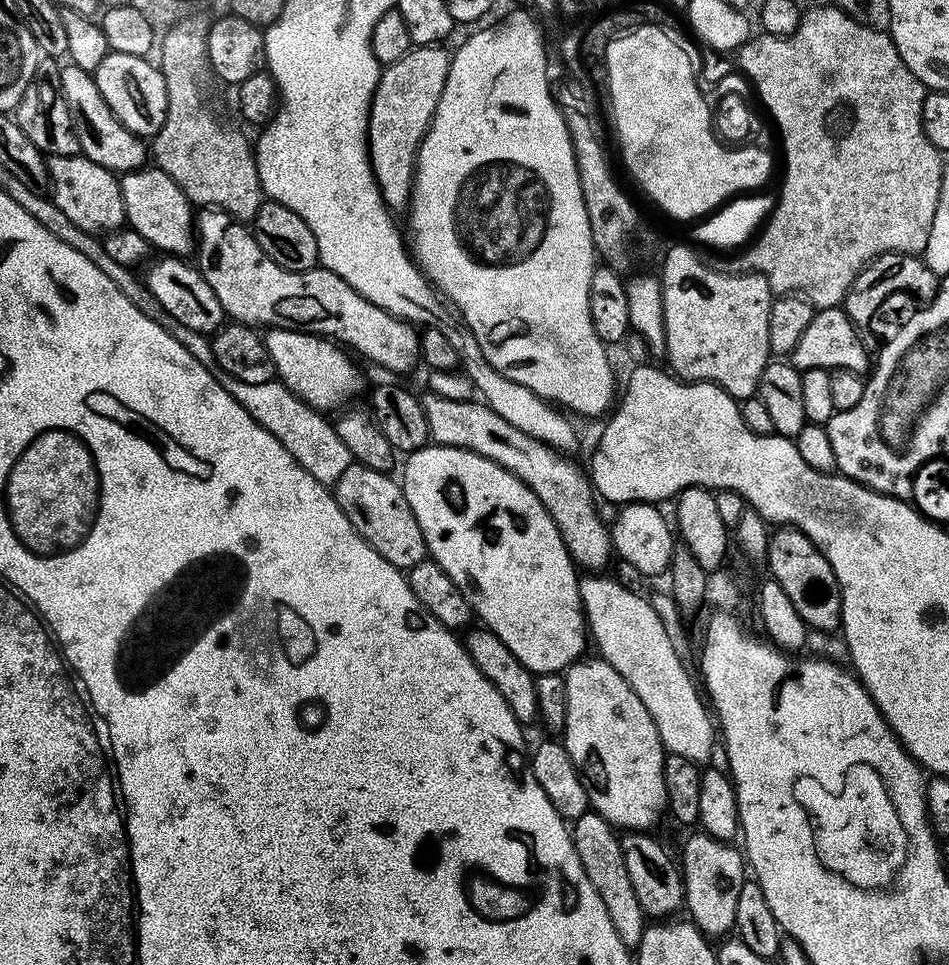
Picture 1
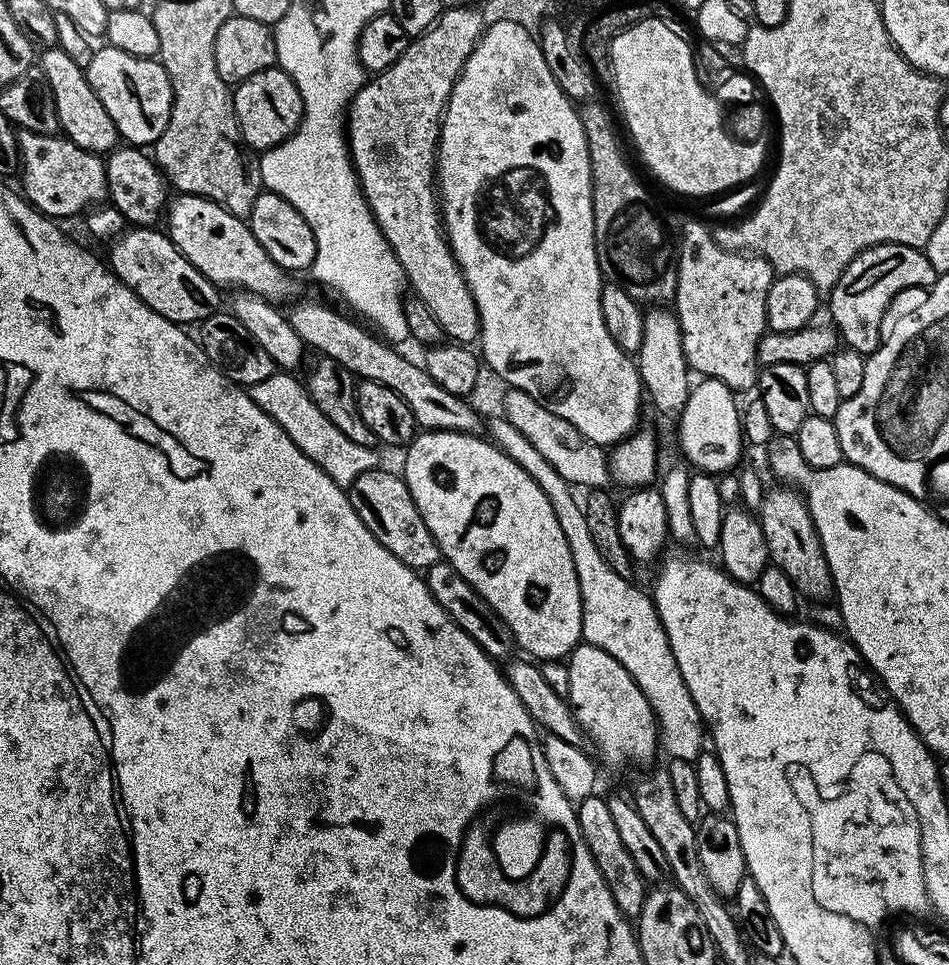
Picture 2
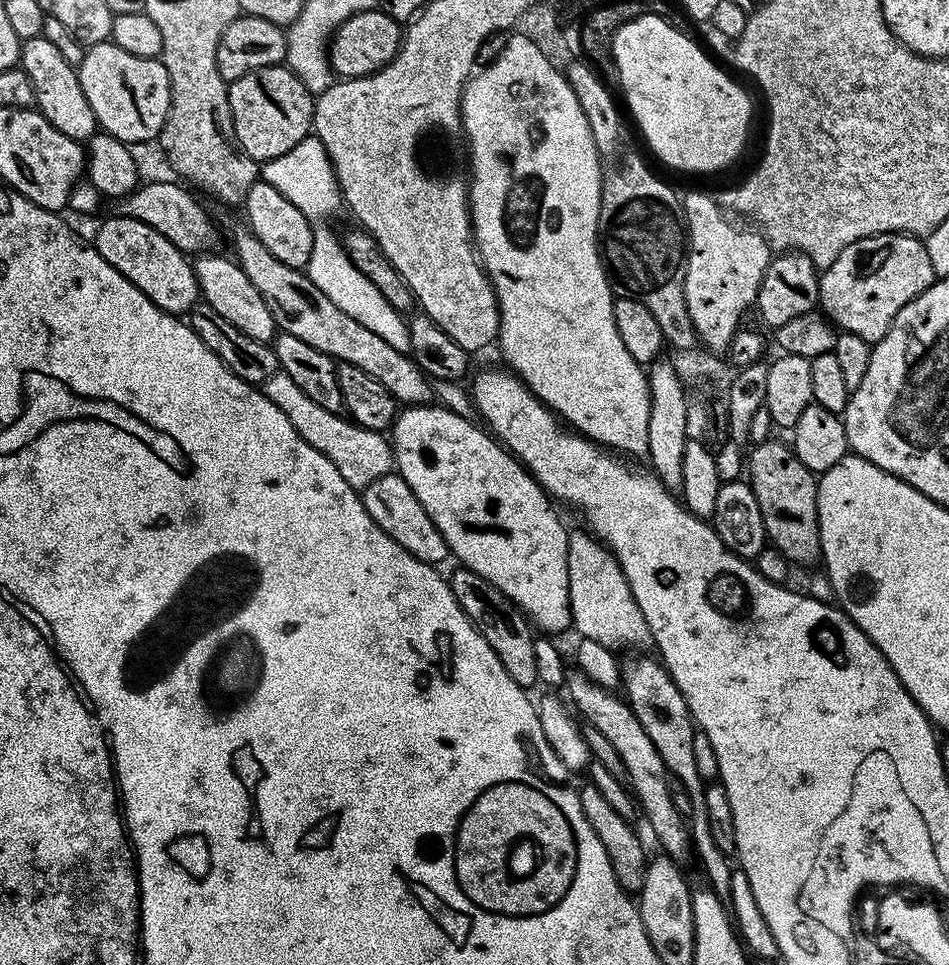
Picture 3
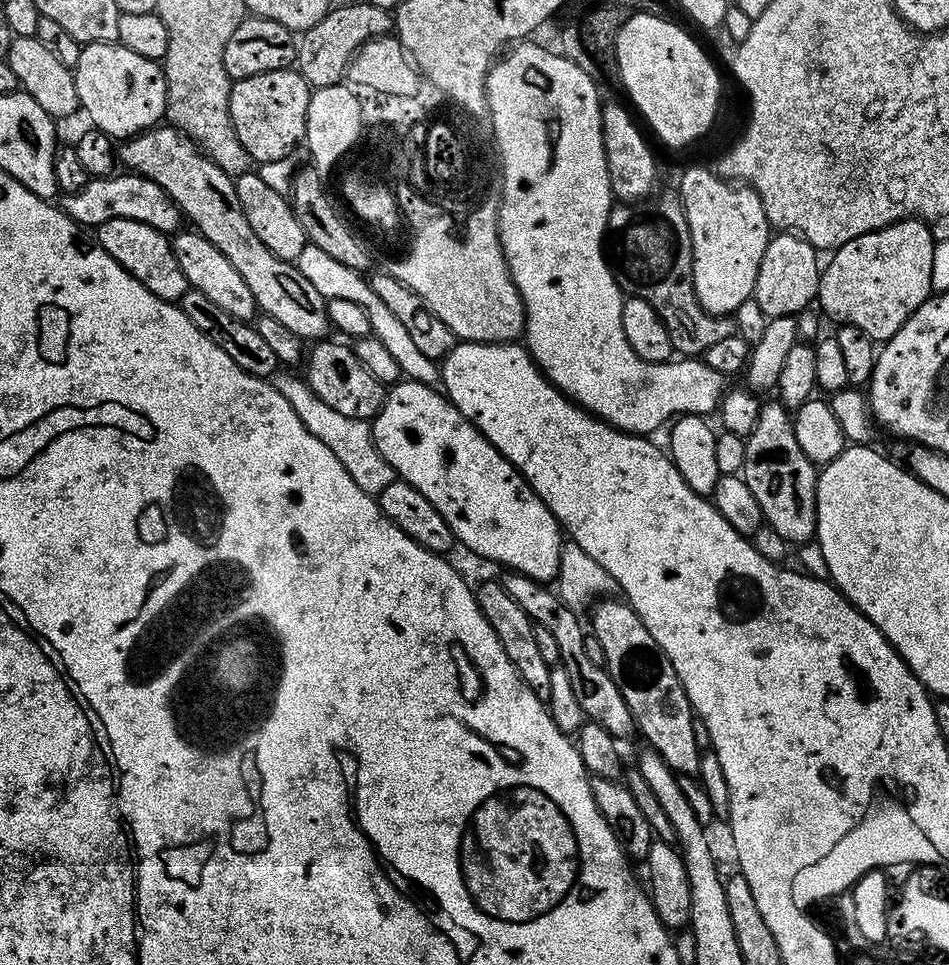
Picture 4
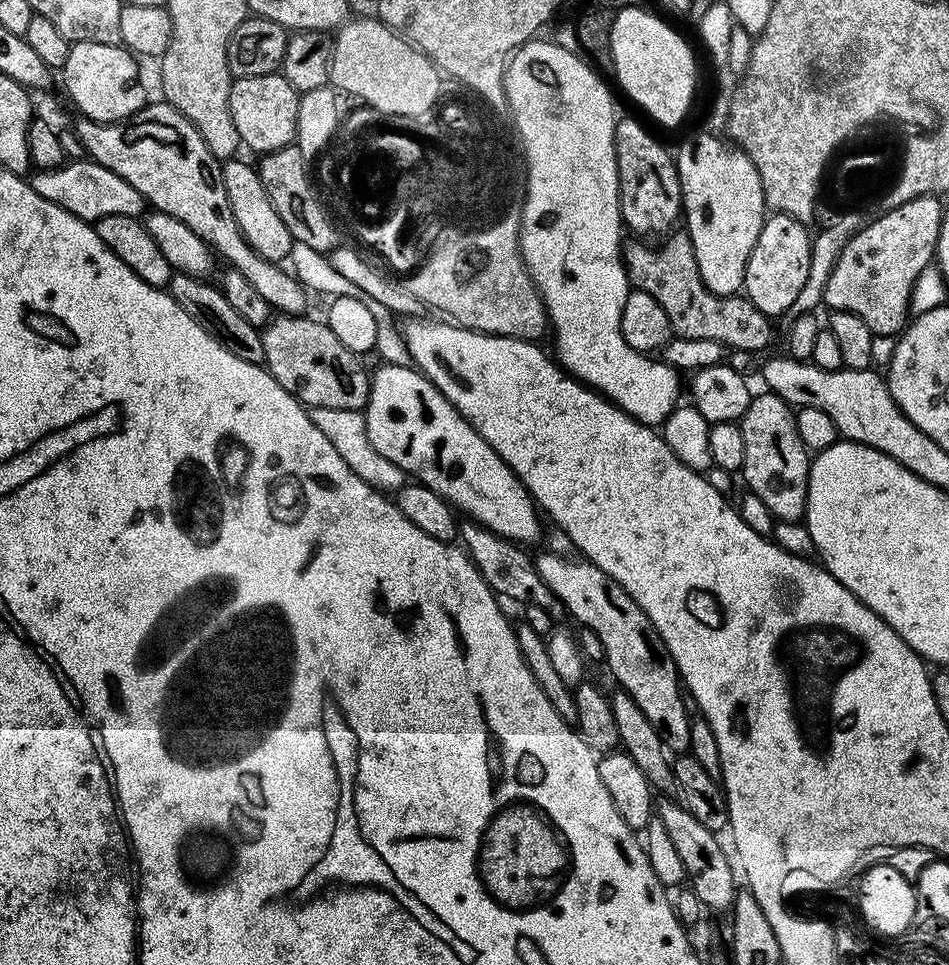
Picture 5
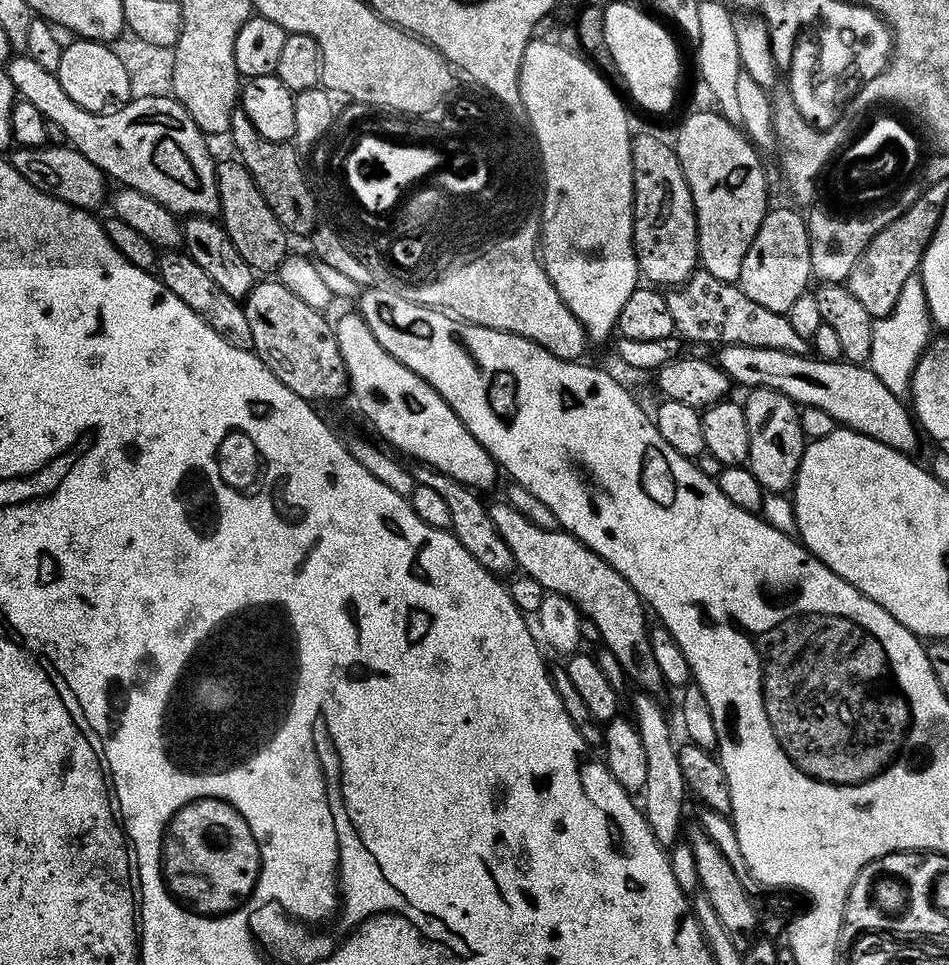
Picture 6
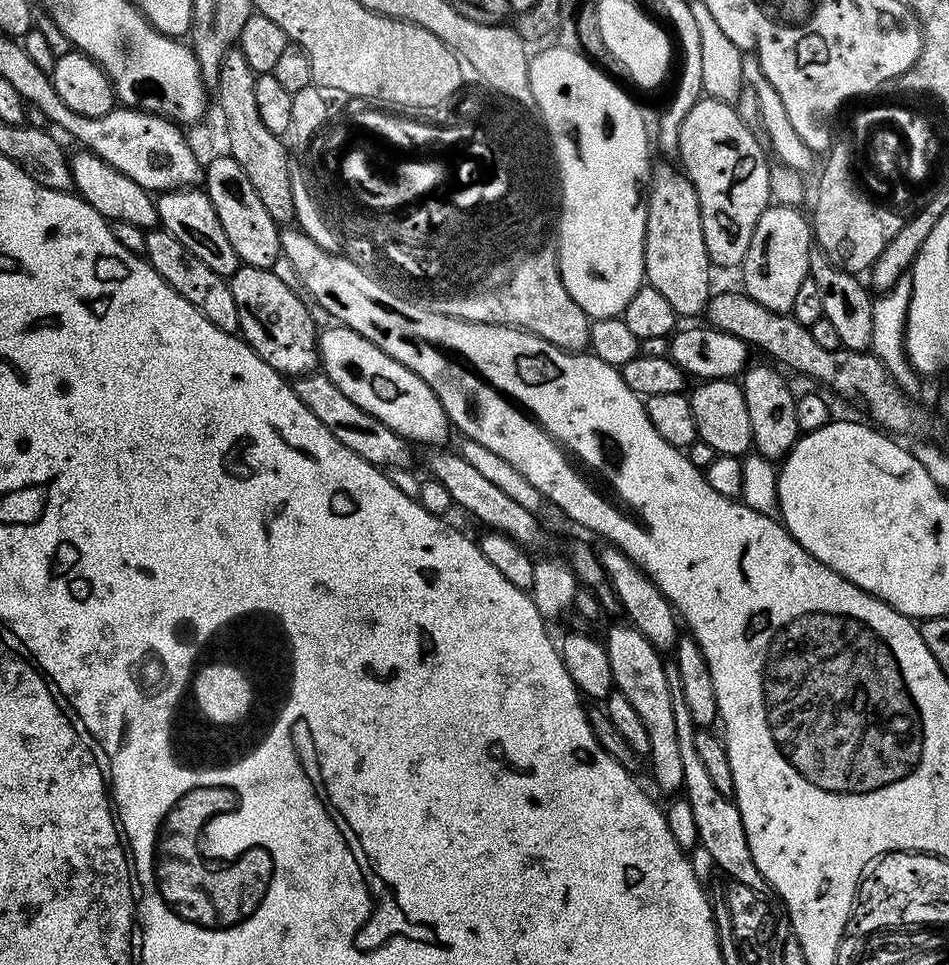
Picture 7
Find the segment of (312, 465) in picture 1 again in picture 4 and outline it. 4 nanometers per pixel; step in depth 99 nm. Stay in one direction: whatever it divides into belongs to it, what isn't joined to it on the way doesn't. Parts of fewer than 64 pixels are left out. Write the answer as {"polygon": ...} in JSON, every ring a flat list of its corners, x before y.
{"polygon":[[280,370,271,377,270,382,278,390,278,394,282,394,286,402,290,402,290,410,294,410,298,418,302,418,302,426,306,426,306,430,310,430,310,434,314,434,318,442,325,444,329,450,334,450,334,458,338,458,338,462,346,466,346,474,350,474,350,478,354,478,354,482,358,482,358,486,362,486,366,494,379,497,380,492,386,490,386,486,390,486,390,482,394,482,398,477,390,462,386,462,382,454,378,454,378,446,372,437,371,423,358,418,346,418,346,414,326,406,326,402,322,402,322,398,318,398,318,394,310,390,303,375,291,376,288,372,291,371]]}

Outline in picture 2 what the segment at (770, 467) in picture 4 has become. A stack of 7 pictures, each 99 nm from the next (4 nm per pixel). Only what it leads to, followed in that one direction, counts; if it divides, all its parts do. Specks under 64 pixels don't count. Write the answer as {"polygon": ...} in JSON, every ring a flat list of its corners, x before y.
{"polygon":[[791,486,769,487,764,493,764,501,758,509,758,519,771,563,786,570,786,578,794,582,801,597,809,596,809,601,827,601,833,595,832,571,826,562,822,542,816,533,812,515,804,502,804,497]]}

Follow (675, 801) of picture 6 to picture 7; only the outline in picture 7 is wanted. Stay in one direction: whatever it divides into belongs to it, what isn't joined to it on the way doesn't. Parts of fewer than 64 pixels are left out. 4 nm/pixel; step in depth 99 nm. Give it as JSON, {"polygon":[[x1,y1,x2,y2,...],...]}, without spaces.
{"polygon":[[628,622,616,624,608,632,606,647,610,670,614,674,615,691,629,700,630,706,642,718,646,734,650,737,647,759,652,760,652,776,664,792,676,794,684,787,682,778,682,749,678,746,678,733,674,723,674,709,670,703,670,682,666,682,665,657]]}

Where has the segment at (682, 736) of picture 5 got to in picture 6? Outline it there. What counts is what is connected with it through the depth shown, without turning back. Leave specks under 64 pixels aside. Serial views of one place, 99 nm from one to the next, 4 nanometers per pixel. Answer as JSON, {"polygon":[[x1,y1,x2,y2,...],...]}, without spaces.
{"polygon":[[507,499,491,501,488,513,490,522,494,522,494,530,502,534,502,542,510,546,510,554,514,554,516,559,516,568,523,575,534,578,534,582,543,586,545,592,570,598,581,617,598,626,600,644,614,654,632,684,640,684,636,686,644,690,656,690,652,688,665,683,654,660,654,651,651,650,646,605,634,586,630,586,630,582,626,582,626,578,622,578,614,566,594,554,594,550,585,546,577,536,560,528,542,530,542,526,534,526,534,522,530,522,530,518,521,514]]}

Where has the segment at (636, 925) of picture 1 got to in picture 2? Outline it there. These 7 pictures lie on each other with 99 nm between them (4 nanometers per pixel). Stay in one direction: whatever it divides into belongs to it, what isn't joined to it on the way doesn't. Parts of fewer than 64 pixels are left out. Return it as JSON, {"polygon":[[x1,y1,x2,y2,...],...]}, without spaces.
{"polygon":[[593,794,590,798,579,801,576,817,578,826,582,830,582,838,610,890,610,898,614,898,622,915,629,918,639,917,650,888,643,874,638,870,638,862,634,862,634,858,630,858,626,845,622,843,622,838,618,835,617,828,614,827,607,799,603,795,600,797,600,794]]}

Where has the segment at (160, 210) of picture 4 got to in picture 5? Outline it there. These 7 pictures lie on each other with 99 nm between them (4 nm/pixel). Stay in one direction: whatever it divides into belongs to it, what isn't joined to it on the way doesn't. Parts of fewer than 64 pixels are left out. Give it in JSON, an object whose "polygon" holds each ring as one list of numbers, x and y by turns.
{"polygon":[[87,158,69,159,58,168,39,169,29,179,33,190,47,201,60,205,80,220,95,224,102,218,110,218,110,214,143,217,146,212,146,201,126,178,118,178,112,170,98,162]]}

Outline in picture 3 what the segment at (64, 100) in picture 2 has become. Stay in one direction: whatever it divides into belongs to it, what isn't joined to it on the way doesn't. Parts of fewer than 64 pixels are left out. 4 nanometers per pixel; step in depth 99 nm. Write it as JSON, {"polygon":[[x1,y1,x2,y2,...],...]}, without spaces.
{"polygon":[[44,35,23,41,20,46,19,67,30,78,36,95,35,107,47,118,50,126,62,130,66,138,87,142,98,131,94,118,94,110,90,110,90,102,86,102,86,94,82,94,80,73,73,65,62,58,62,50,54,46]]}

